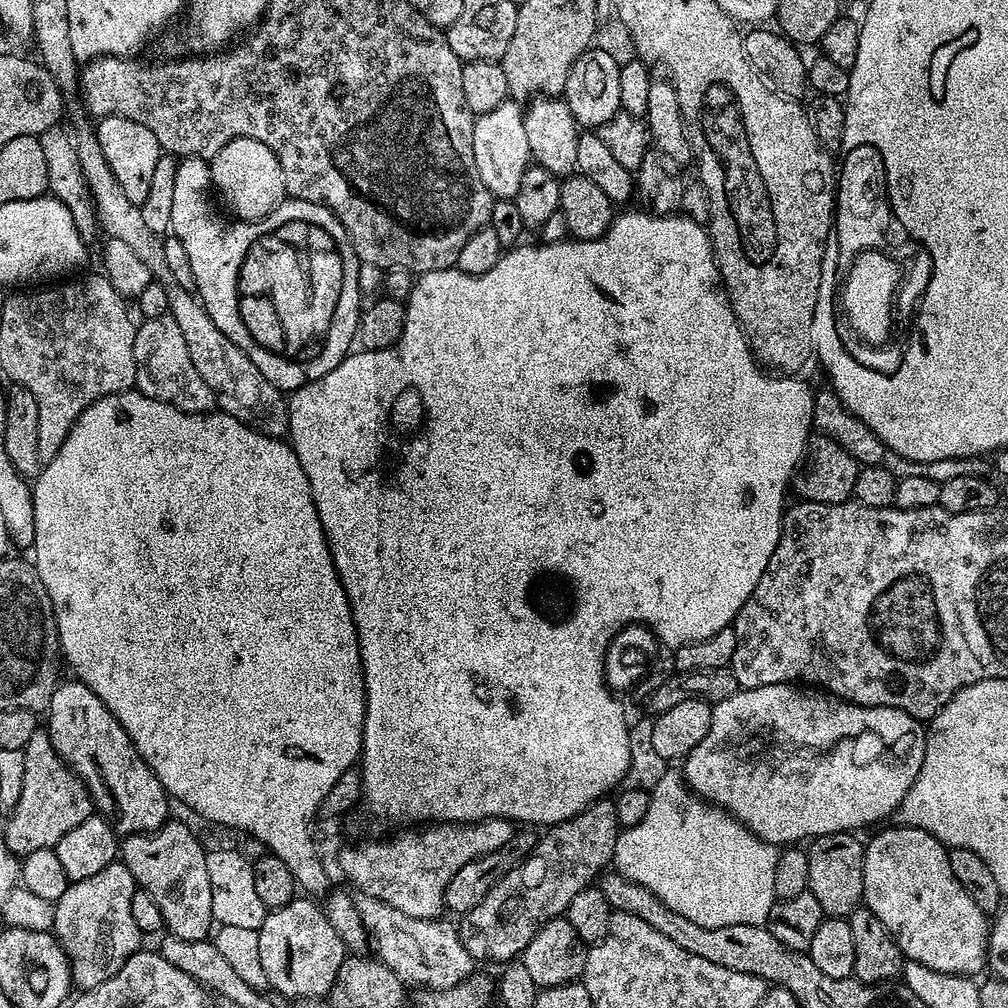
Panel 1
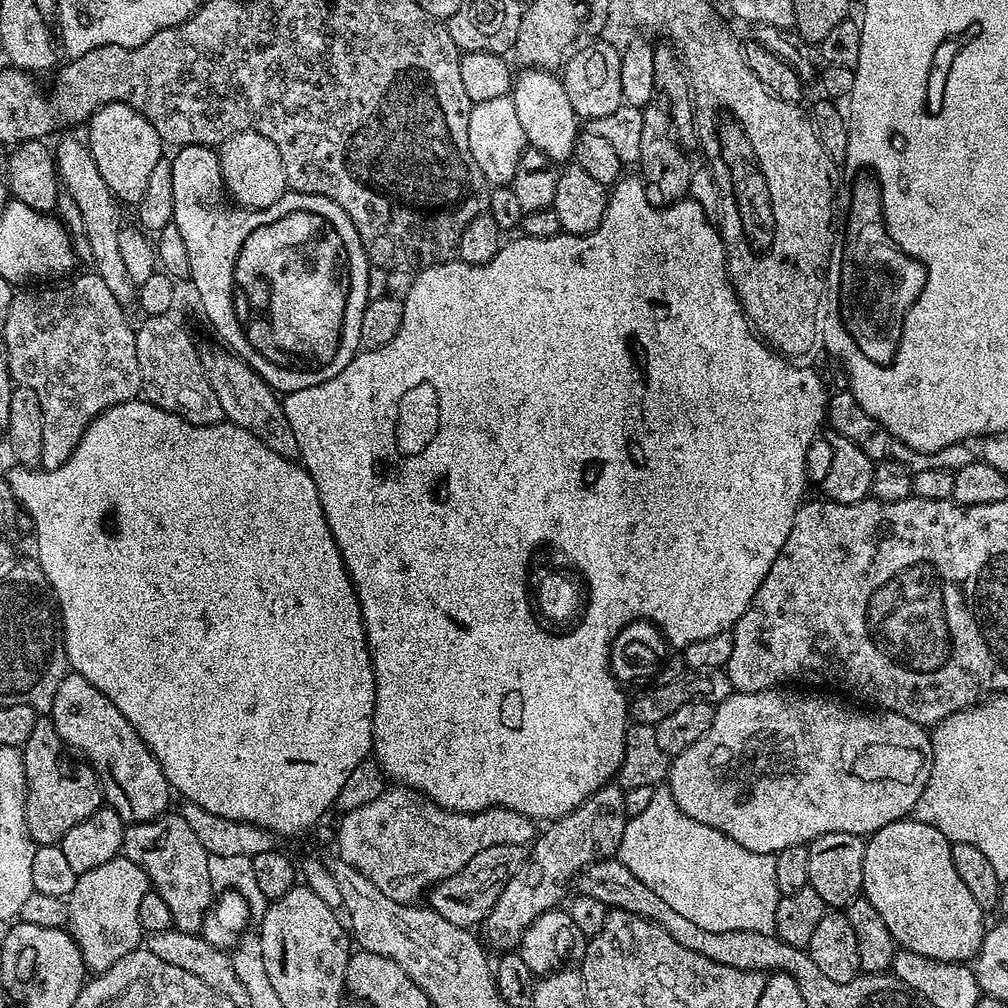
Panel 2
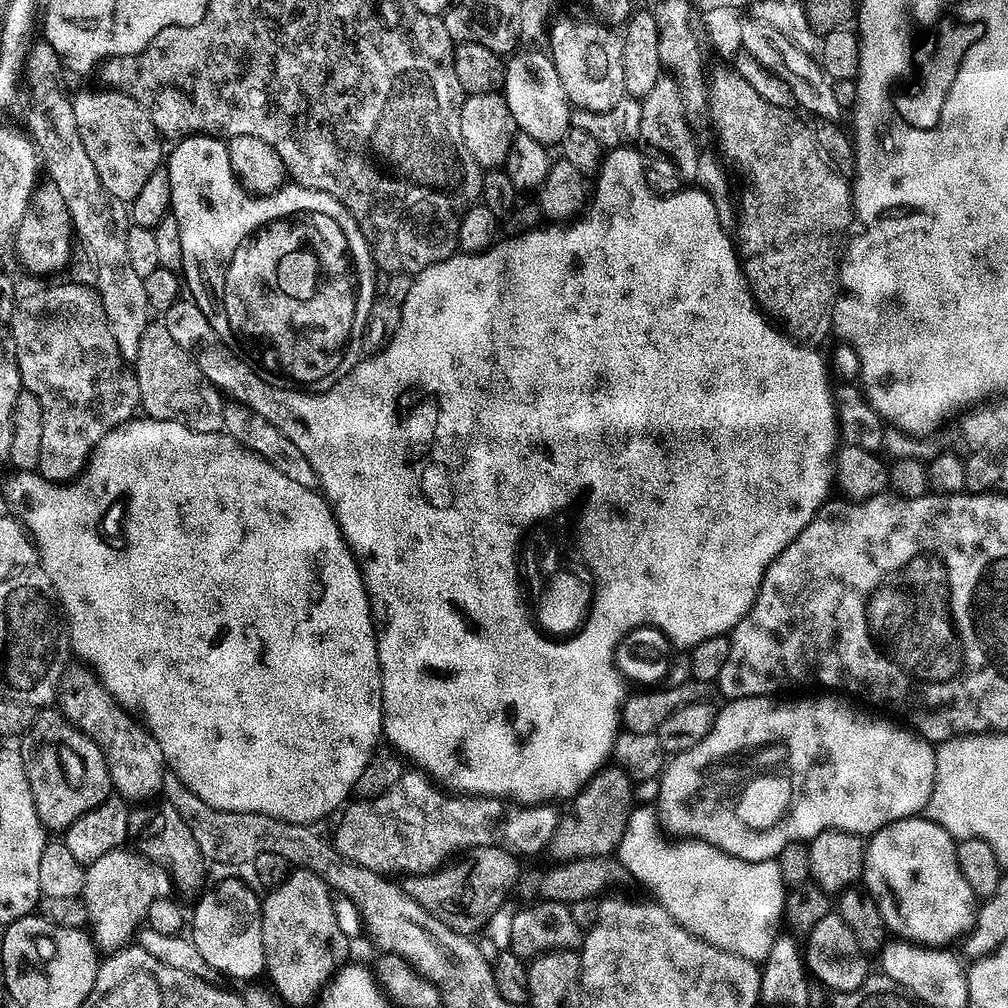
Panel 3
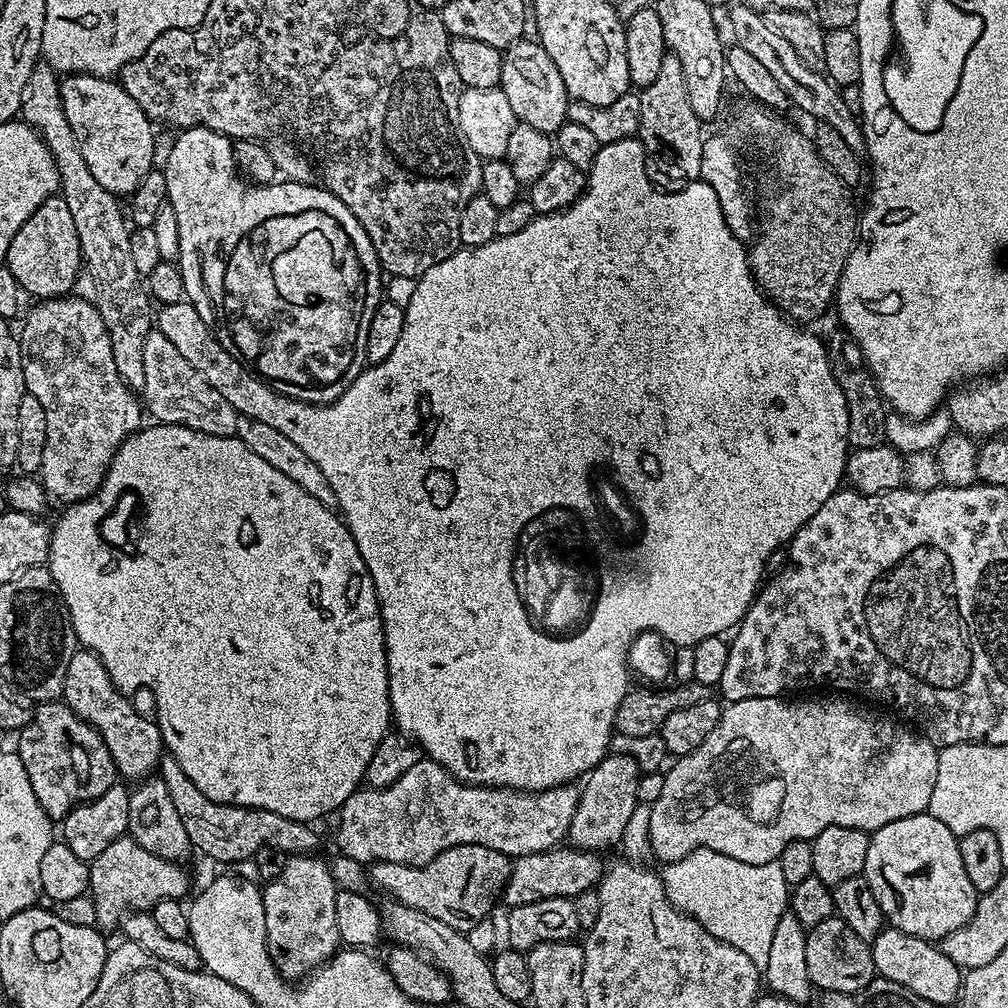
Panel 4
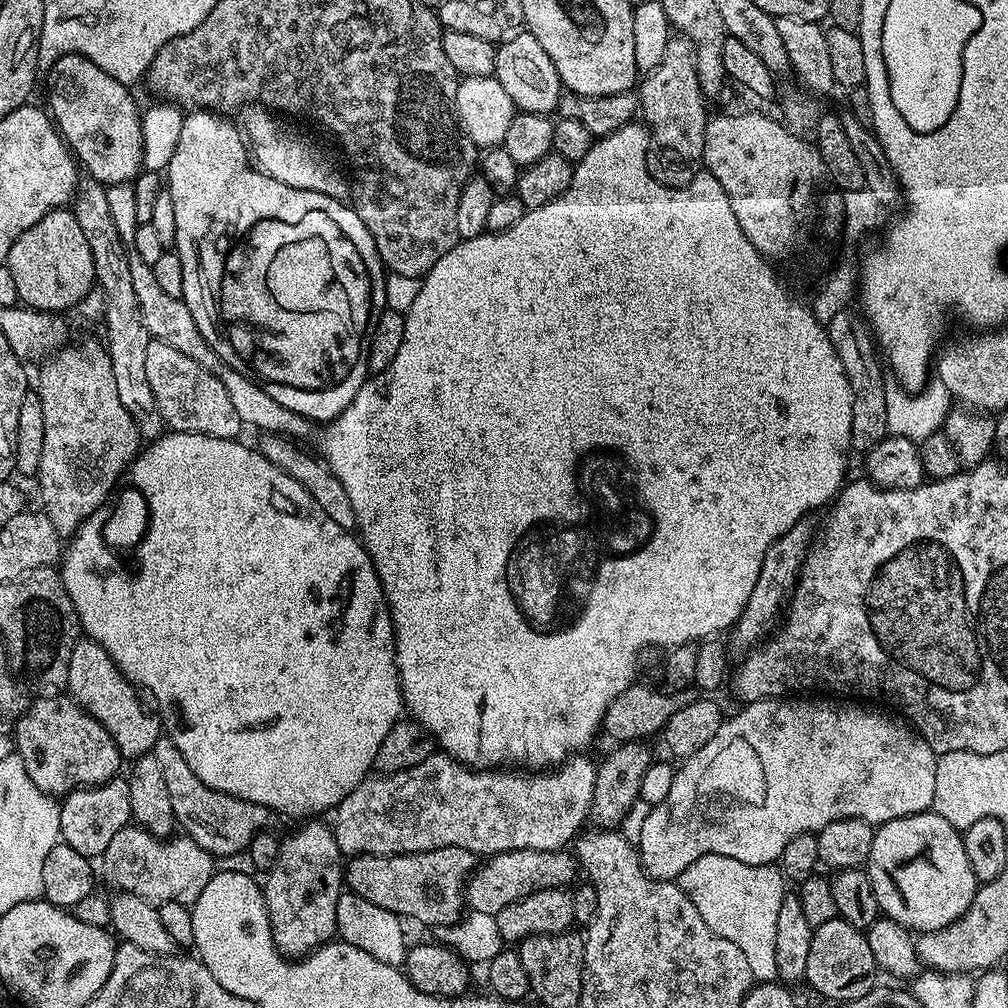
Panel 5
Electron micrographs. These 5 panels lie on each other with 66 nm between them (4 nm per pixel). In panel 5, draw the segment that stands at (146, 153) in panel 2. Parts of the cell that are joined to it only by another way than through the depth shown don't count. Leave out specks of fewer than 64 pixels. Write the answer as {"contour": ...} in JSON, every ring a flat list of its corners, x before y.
{"contour":[[70,55,58,58,47,69,47,109,65,144,72,149,79,167,91,179,105,186,135,181,142,171,141,109,131,96,129,85,118,82,85,56]]}

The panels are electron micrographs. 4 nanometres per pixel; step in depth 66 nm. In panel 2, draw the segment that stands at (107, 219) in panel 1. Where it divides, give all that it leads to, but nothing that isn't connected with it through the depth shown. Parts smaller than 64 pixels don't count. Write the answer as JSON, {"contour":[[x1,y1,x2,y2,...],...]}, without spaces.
{"contour":[[224,346,219,347,205,347,200,353,200,361,206,378,212,383,214,394,218,394,224,420,230,424,237,424,239,428,245,428,279,456,284,456,287,460,296,460,300,455,298,441,294,438,294,430,284,413,281,397,235,352]]}

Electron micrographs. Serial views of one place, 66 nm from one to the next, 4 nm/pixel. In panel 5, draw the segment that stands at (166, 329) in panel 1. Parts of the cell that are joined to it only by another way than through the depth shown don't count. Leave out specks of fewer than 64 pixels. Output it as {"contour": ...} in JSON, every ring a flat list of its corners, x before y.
{"contour":[[149,339,146,346,146,378,150,381,150,390,154,390,154,402,162,414,165,425,174,432,206,434,214,438,231,440,239,437,242,425,226,386,213,372,198,366,194,358,166,346,166,342]]}

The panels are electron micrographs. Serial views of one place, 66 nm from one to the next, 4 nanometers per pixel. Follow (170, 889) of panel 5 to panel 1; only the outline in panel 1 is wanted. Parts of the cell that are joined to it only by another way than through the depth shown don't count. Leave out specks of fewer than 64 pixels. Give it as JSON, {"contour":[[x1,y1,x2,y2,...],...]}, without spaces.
{"contour":[[117,862,90,878,71,881,66,894,55,900,52,932,68,956,72,983,77,989,87,990,106,982,106,978,122,970,125,960,141,951,142,934,138,926,134,926,134,914,130,912,136,891,130,870]]}

